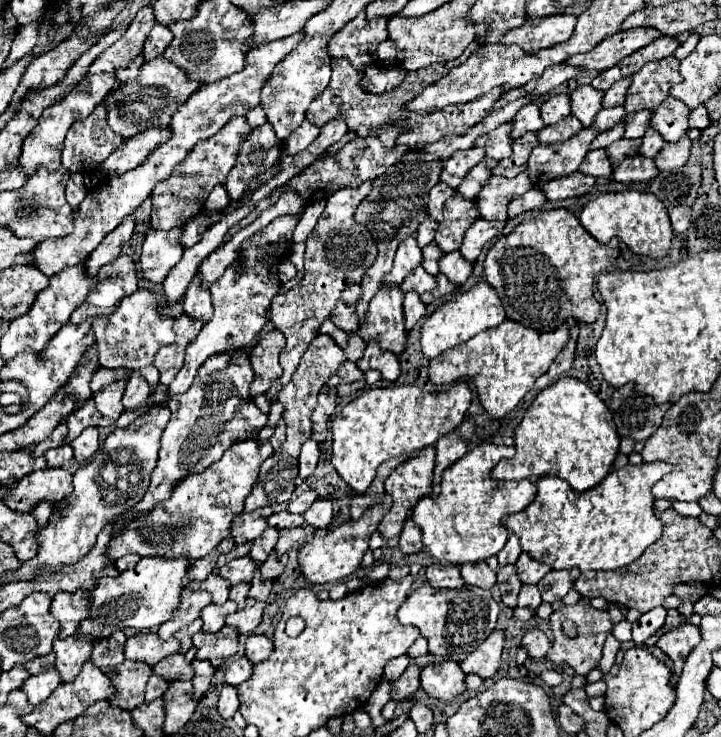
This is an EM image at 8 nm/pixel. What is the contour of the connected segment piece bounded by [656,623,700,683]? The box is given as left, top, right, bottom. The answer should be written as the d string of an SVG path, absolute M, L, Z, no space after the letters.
M682 623L678 629L670 629L668 633L660 635L656 645L674 661L674 667L672 667L674 679L672 679L672 683L678 681L684 659L688 657L688 653L698 643L700 643L700 629L696 625L692 625L692 623Z

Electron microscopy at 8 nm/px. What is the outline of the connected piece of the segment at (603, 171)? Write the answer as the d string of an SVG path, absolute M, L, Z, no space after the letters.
M594 149L594 151L588 151L588 153L586 153L586 159L582 161L580 171L586 173L586 175L610 179L610 175L612 175L612 165L610 165L604 149Z

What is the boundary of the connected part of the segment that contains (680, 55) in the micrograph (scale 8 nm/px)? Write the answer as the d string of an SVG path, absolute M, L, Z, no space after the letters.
M692 33L692 35L690 35L686 41L682 41L682 43L680 43L680 47L674 51L674 57L682 61L686 55L690 55L690 53L692 53L692 49L696 47L696 43L698 43L698 41L700 41L700 35L698 35L698 33Z

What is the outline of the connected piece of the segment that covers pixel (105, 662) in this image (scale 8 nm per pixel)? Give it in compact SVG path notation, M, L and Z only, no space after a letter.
M116 631L108 639L102 639L94 643L94 651L90 661L108 675L108 679L114 683L114 699L108 699L114 707L122 707L126 711L132 711L134 707L144 703L144 687L148 683L148 677L152 675L152 669L142 661L132 661L124 657L124 641L126 635L122 631Z

